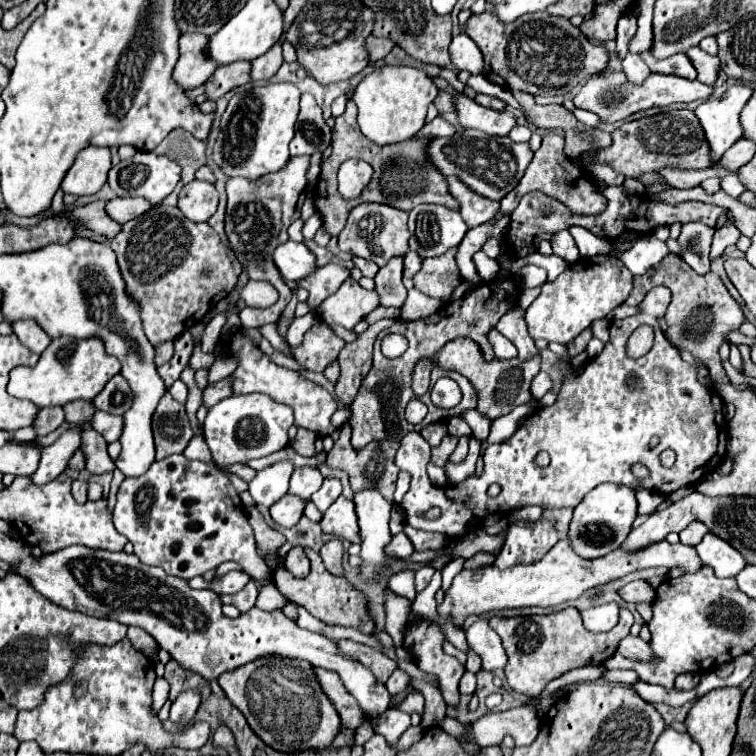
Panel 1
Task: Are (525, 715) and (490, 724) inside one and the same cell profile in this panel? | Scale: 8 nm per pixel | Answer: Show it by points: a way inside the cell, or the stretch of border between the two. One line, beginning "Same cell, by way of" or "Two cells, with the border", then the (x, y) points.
Same cell, by way of (511, 725)

